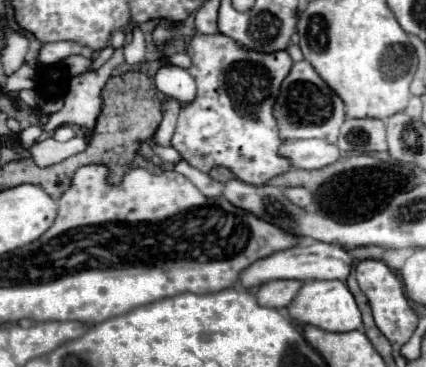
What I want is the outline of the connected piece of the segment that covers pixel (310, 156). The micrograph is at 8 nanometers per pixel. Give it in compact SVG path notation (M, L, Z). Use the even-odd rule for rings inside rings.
M285 140L277 152L283 158L289 158L293 168L303 170L323 168L341 156L337 146L331 146L323 140Z

